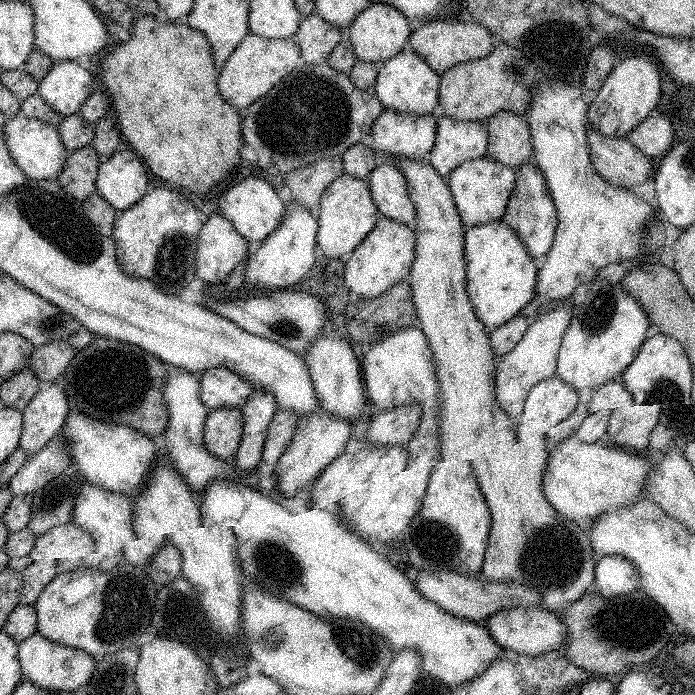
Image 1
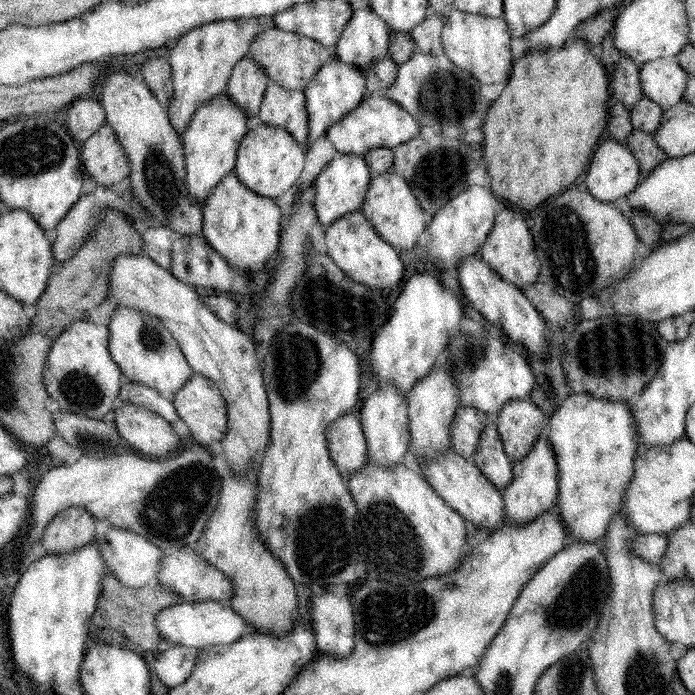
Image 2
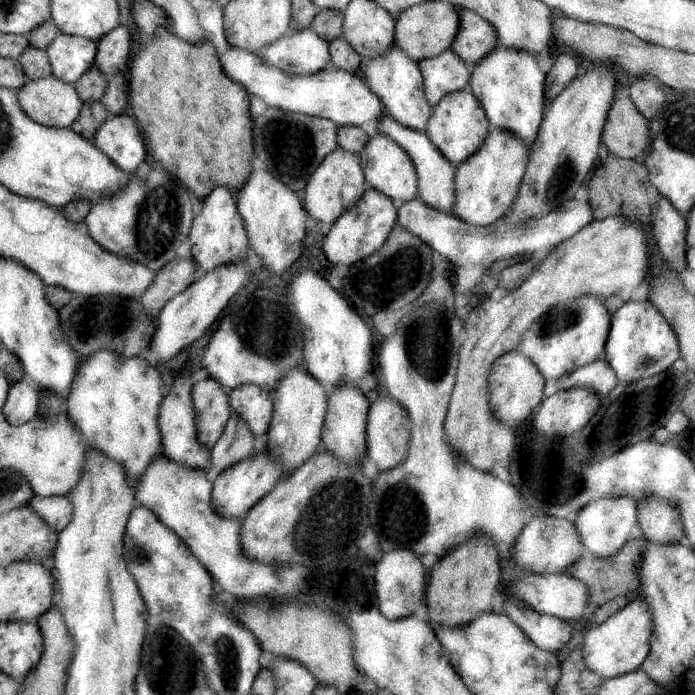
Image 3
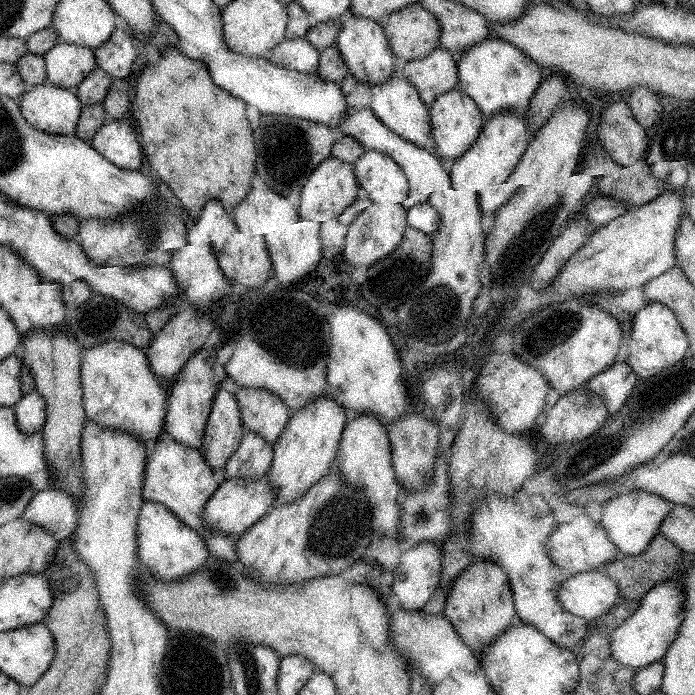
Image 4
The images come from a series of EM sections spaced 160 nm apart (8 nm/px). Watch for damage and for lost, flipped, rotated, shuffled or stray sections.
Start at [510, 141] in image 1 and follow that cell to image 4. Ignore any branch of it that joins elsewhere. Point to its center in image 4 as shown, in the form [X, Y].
[461, 28]

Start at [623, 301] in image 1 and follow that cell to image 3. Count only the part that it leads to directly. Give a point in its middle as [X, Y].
[573, 335]

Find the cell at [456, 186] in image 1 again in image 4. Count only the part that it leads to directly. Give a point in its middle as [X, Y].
[458, 122]

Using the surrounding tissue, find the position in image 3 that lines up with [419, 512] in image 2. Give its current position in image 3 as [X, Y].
[304, 482]

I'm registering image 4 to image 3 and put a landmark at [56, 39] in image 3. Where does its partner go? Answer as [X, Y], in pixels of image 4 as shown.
[45, 41]

